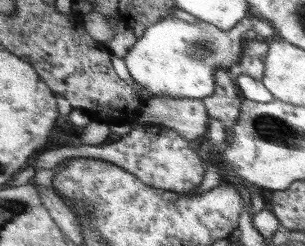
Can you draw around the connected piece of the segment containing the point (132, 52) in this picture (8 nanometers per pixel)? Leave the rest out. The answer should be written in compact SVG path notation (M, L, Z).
M169 16L147 28L122 59L131 78L148 90L151 97L164 94L175 98L204 99L205 96L210 97L217 88L214 72L240 62L241 40L249 30L253 30L253 25L247 17L231 30L221 30L200 18L195 23L189 23Z

